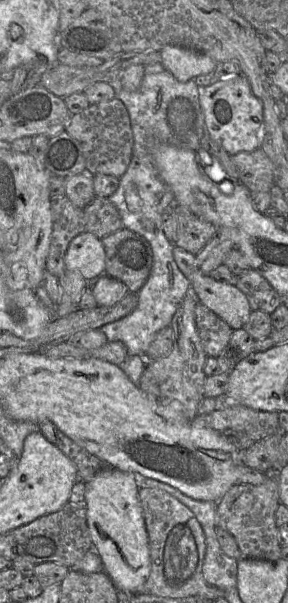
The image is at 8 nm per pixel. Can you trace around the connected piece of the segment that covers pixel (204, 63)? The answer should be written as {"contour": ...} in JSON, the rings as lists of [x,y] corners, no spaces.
{"contour":[[[167,45],[160,51],[161,64],[176,80],[187,82],[214,71],[216,62],[209,56],[187,48]]]}

